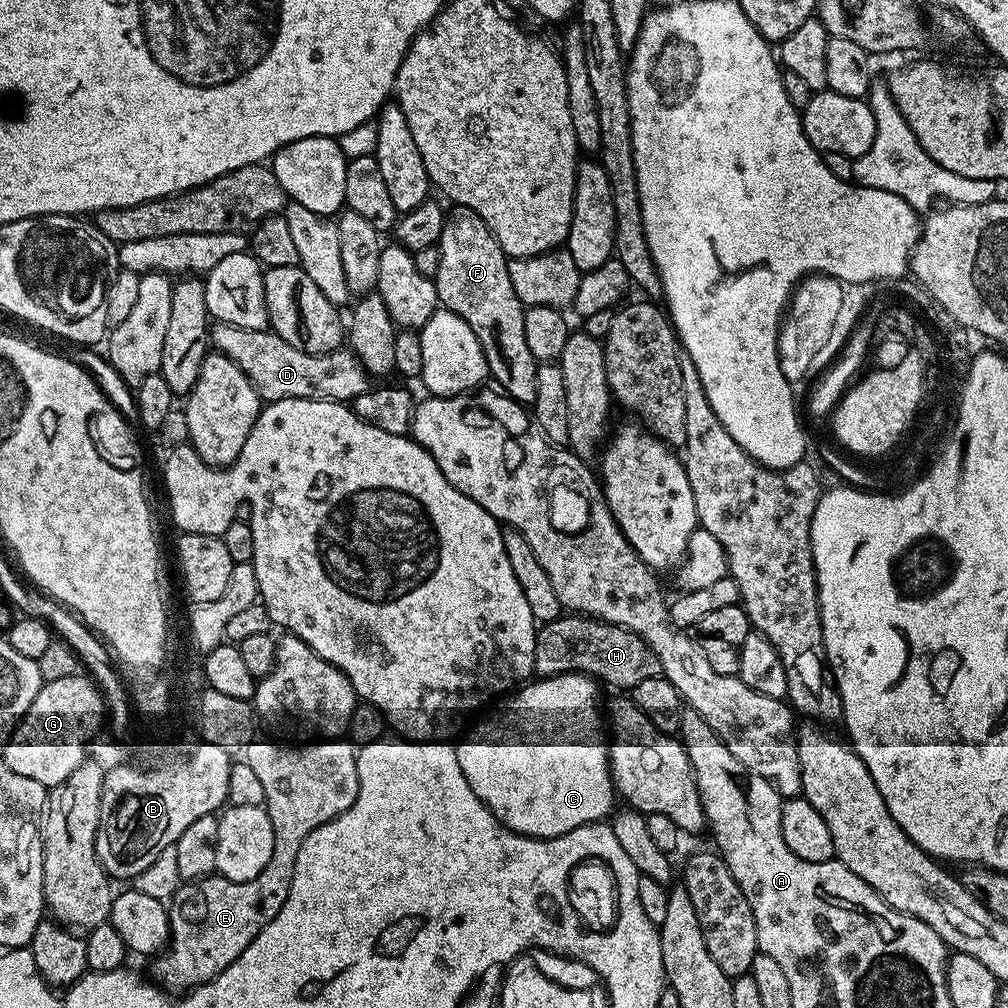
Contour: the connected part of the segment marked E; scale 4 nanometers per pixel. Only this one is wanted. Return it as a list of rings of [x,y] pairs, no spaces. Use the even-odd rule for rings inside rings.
[[[259,738],[253,739],[251,743],[247,745],[246,751],[248,751],[248,756],[246,756],[246,762],[249,764],[251,768],[254,769],[255,772],[258,774],[258,779],[262,781],[262,790],[266,790],[266,798],[264,799],[263,807],[267,808],[268,810],[268,815],[272,817],[272,825],[274,826],[274,854],[270,858],[270,862],[266,862],[266,870],[262,870],[262,874],[258,874],[258,878],[250,878],[250,882],[234,882],[233,880],[228,880],[226,877],[221,876],[219,874],[213,874],[211,876],[205,876],[203,880],[199,882],[184,882],[181,883],[180,889],[176,892],[176,895],[172,897],[170,901],[170,907],[168,908],[168,921],[170,922],[170,930],[168,931],[168,942],[166,947],[151,961],[152,964],[152,976],[151,979],[155,981],[159,987],[167,990],[169,993],[172,994],[184,994],[187,993],[189,990],[196,988],[199,986],[199,984],[208,984],[214,977],[216,977],[218,974],[222,974],[224,971],[227,970],[228,967],[235,962],[239,956],[242,954],[242,950],[246,950],[246,946],[250,946],[250,942],[254,942],[254,938],[258,938],[258,934],[262,934],[262,930],[264,927],[267,926],[267,924],[270,923],[274,919],[274,917],[278,914],[278,910],[282,910],[282,906],[286,902],[286,898],[290,894],[290,882],[294,878],[294,862],[298,862],[298,850],[302,850],[302,842],[308,835],[312,833],[315,828],[318,826],[322,826],[326,822],[330,822],[331,820],[336,819],[337,816],[340,816],[343,812],[346,810],[350,810],[350,806],[354,806],[354,798],[358,798],[358,762],[356,761],[356,754],[357,754],[357,749],[354,747],[353,743],[351,740],[347,738],[325,738],[323,740],[317,740],[315,742],[304,742],[301,743],[299,746],[292,746],[296,748],[283,748],[282,745],[280,744],[275,744],[280,743],[277,742],[275,739],[272,740],[259,740]]]

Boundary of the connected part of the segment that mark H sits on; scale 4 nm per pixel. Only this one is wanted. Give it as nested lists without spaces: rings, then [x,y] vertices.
[[[562,614],[536,629],[534,642],[535,675],[543,678],[581,672],[595,678],[601,685],[630,690],[645,678],[661,675],[658,658],[638,634],[617,624],[608,624],[583,614]]]

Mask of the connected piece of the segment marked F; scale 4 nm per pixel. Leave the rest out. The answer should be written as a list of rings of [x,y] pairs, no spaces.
[[[455,205],[447,213],[442,234],[440,235],[439,249],[440,261],[438,262],[438,274],[436,275],[436,289],[440,299],[441,309],[458,314],[470,330],[474,330],[474,338],[484,351],[484,357],[488,363],[488,371],[491,379],[513,400],[525,406],[535,405],[536,402],[536,365],[537,361],[530,354],[526,346],[525,331],[523,329],[524,312],[526,306],[514,294],[514,286],[510,282],[510,270],[508,269],[509,257],[505,256],[502,246],[492,237],[490,226],[470,210],[470,206]]]

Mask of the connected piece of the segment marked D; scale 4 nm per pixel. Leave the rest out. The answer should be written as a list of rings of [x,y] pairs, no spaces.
[[[219,322],[211,325],[210,344],[215,351],[233,360],[243,370],[264,402],[282,398],[351,402],[370,387],[368,372],[351,350],[315,356],[290,346],[290,342],[286,342],[277,332],[246,330]]]

